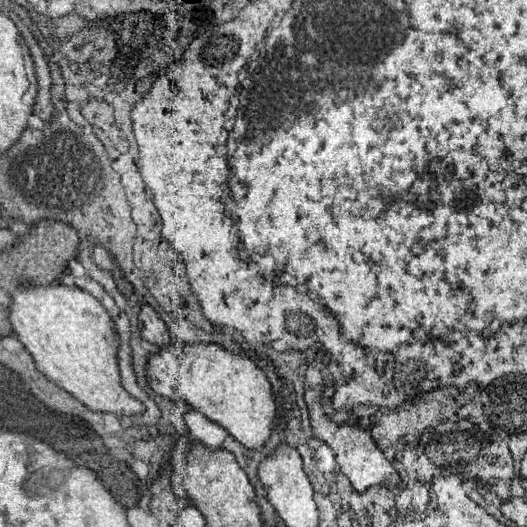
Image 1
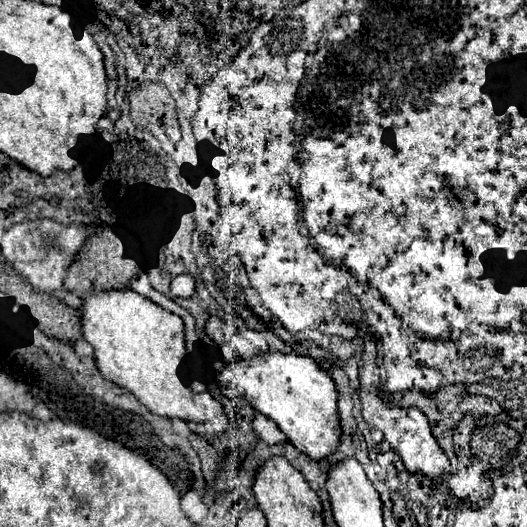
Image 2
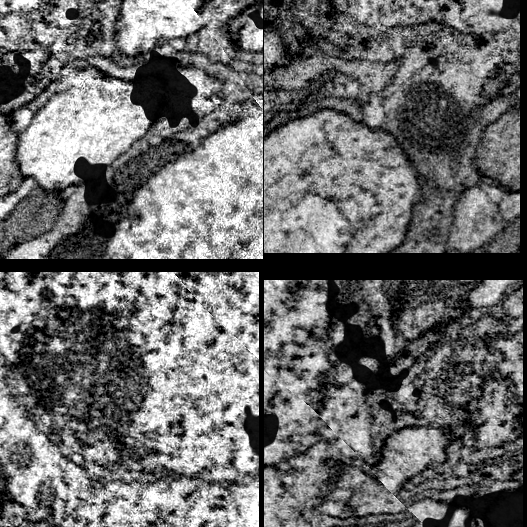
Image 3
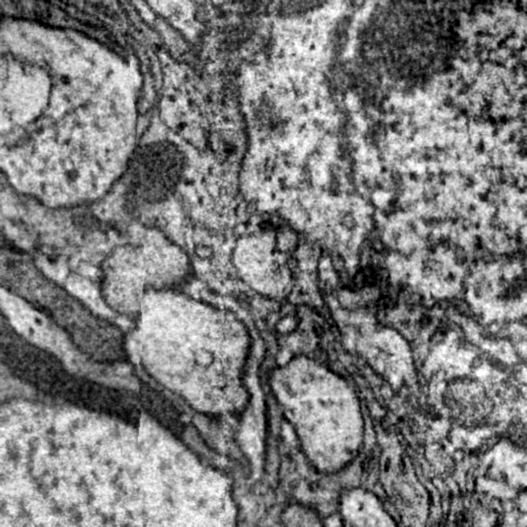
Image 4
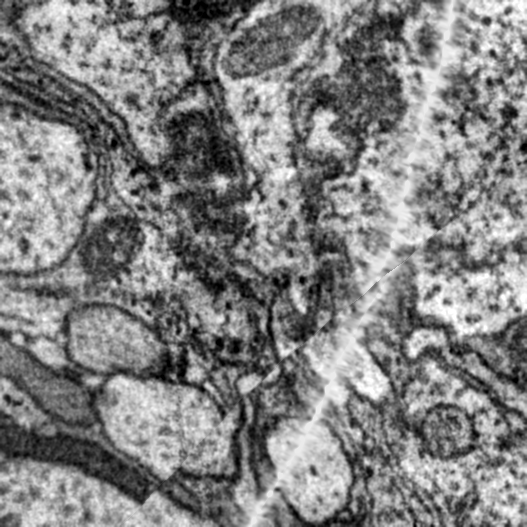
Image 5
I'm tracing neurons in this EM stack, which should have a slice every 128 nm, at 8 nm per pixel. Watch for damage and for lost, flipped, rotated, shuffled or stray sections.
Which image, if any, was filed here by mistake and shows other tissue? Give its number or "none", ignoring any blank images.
none

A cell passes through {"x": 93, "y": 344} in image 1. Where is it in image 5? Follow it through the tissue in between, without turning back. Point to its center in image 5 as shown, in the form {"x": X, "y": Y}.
{"x": 175, "y": 429}

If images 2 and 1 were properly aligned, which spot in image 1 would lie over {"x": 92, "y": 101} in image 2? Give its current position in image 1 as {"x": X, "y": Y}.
{"x": 38, "y": 111}

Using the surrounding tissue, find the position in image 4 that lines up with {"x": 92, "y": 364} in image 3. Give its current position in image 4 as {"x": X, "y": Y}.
{"x": 418, "y": 24}

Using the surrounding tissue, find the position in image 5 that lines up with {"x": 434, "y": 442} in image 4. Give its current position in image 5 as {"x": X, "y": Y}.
{"x": 418, "y": 469}

